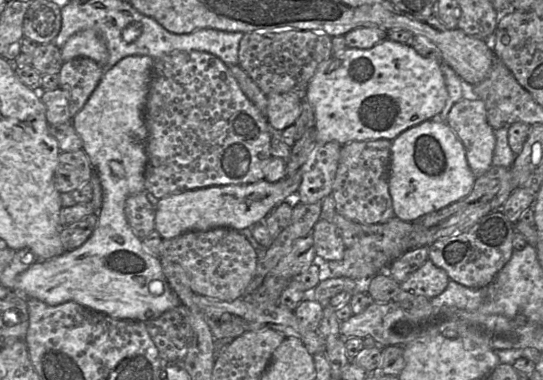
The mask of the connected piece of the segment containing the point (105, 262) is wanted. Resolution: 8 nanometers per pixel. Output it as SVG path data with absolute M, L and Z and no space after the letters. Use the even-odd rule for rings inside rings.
M131 55L121 59L104 74L85 105L76 113L71 123L82 141L93 171L102 187L102 206L98 211L98 223L88 240L80 247L45 261L37 261L21 273L16 280L17 290L25 298L35 298L48 305L73 301L88 309L115 319L147 322L181 304L170 287L158 257L150 254L129 226L125 216L128 197L145 193L145 169L148 161L146 141L148 130L144 120L144 108L154 59L146 55ZM153 281L162 283L162 294L150 292Z

